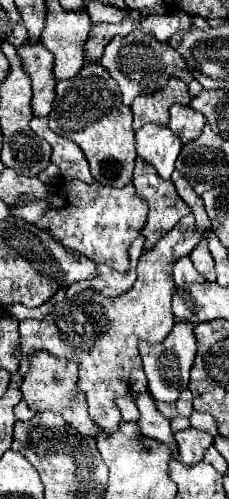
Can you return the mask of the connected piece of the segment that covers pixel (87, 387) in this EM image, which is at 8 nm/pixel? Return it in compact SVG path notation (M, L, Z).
M189 214L173 230L169 230L153 246L153 250L145 250L141 254L137 266L137 280L129 292L117 298L107 298L101 292L87 288L73 298L65 298L63 302L59 302L57 308L53 308L53 312L49 312L49 316L45 316L43 320L19 322L19 344L23 350L25 366L19 370L21 376L25 376L27 372L27 356L33 350L47 350L53 356L61 356L79 364L77 388L87 396L91 420L103 432L115 432L121 424L115 398L137 398L141 394L149 394L139 356L139 342L159 344L167 338L175 324L171 312L171 296L175 292L175 282L171 274L173 262L179 256L191 254L191 250L201 240L203 236L195 228L193 214Z

